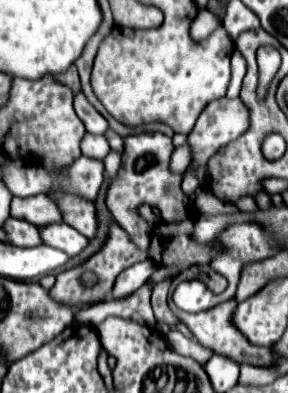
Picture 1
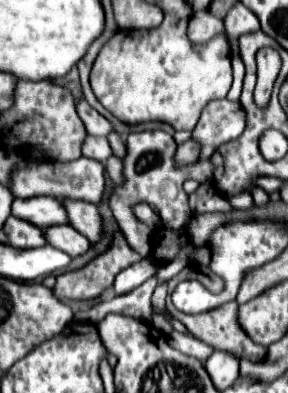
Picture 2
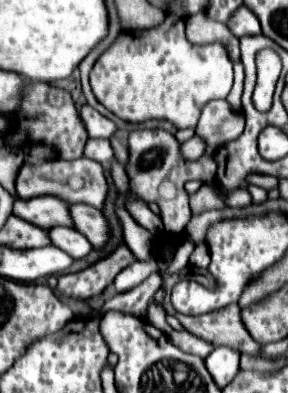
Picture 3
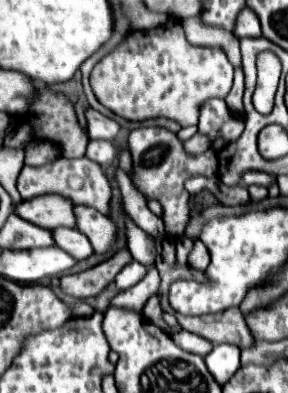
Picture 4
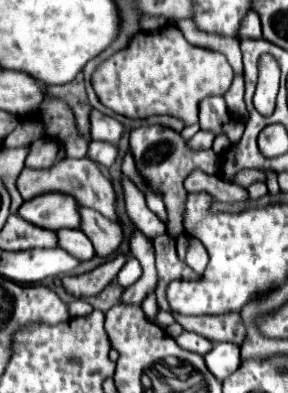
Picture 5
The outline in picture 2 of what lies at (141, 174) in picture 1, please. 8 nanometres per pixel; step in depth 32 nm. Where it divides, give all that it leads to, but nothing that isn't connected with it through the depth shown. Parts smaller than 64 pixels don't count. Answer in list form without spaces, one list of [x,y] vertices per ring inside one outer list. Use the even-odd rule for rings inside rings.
[[[154,130],[154,132],[132,132],[128,136],[128,154],[124,158],[124,186],[122,188],[114,188],[114,194],[110,198],[110,208],[114,212],[114,218],[120,224],[120,230],[126,236],[126,242],[142,256],[148,258],[152,252],[152,233],[146,228],[142,222],[136,220],[136,216],[132,214],[132,206],[136,202],[146,202],[158,208],[160,218],[164,222],[166,228],[172,230],[180,230],[184,228],[190,218],[192,212],[188,208],[188,194],[184,192],[182,184],[190,178],[202,178],[208,176],[208,180],[212,180],[214,174],[214,166],[210,160],[198,160],[194,164],[188,166],[176,166],[176,142],[170,134],[162,132],[162,130]]]

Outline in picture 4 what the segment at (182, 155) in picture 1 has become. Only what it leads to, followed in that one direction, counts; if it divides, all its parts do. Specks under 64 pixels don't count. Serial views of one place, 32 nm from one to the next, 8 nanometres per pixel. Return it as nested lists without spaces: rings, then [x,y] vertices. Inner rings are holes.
[[[194,134],[190,140],[186,140],[186,142],[184,142],[184,146],[186,146],[186,150],[188,150],[190,154],[200,154],[200,152],[204,152],[204,150],[212,148],[212,140],[210,140],[210,136]]]

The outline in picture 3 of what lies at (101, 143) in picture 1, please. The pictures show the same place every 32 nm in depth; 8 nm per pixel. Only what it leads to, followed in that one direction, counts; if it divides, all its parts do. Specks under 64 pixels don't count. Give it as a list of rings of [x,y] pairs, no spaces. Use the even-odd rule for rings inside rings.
[[[88,140],[84,148],[84,156],[90,160],[100,162],[102,166],[108,166],[114,160],[114,150],[110,146],[110,140]]]

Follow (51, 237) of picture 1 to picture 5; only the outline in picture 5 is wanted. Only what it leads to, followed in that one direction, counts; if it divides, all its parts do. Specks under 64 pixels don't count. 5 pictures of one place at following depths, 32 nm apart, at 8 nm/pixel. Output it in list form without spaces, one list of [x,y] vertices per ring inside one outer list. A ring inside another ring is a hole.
[[[60,230],[56,234],[58,234],[58,240],[60,240],[60,248],[64,248],[72,256],[76,256],[80,262],[96,256],[90,238],[82,230]]]

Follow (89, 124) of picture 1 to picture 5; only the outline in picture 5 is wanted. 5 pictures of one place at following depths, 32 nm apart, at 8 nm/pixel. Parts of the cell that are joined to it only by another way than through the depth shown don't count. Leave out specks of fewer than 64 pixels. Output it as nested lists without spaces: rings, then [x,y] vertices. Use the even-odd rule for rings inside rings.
[[[94,110],[90,114],[90,122],[92,122],[92,140],[102,140],[102,142],[110,142],[110,144],[120,142],[124,126],[116,118]]]

